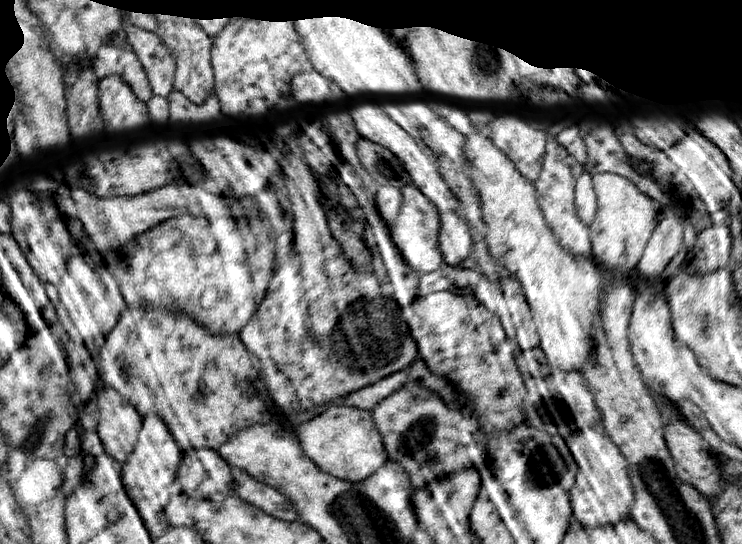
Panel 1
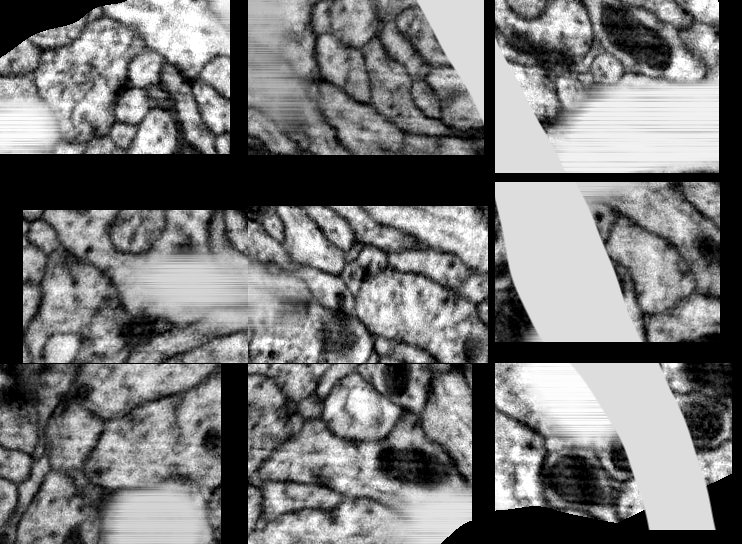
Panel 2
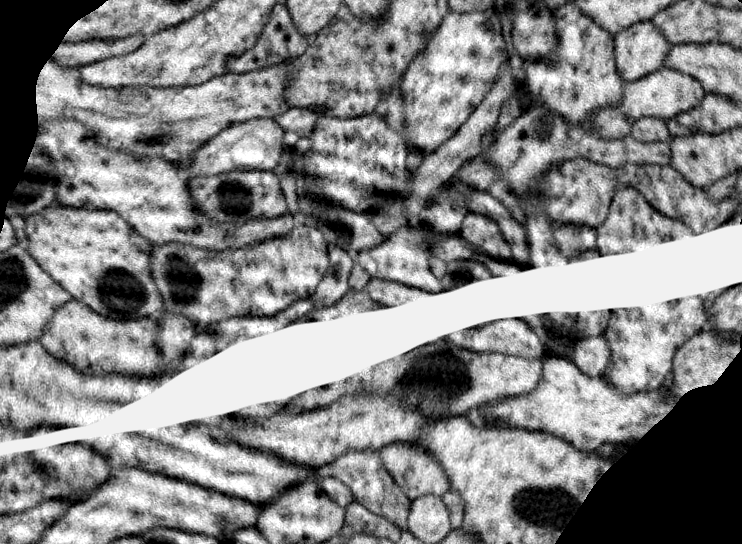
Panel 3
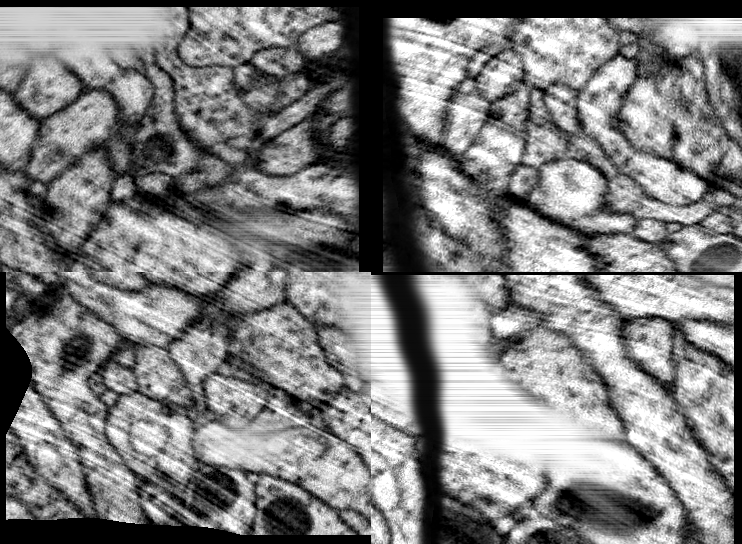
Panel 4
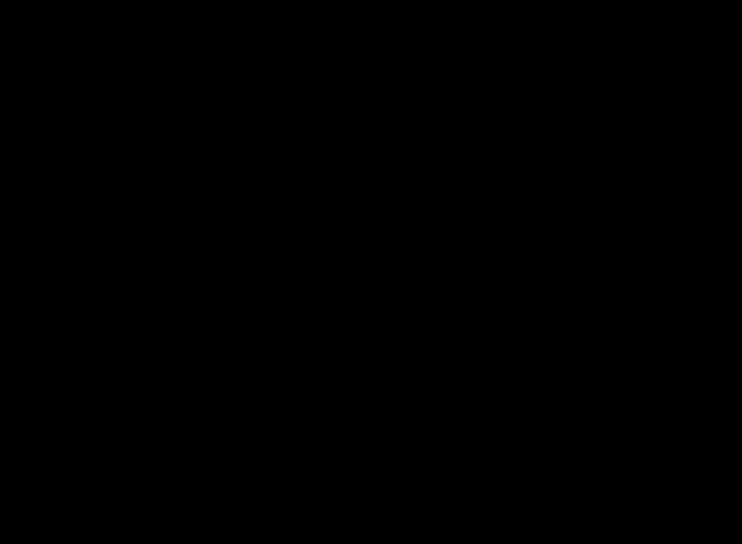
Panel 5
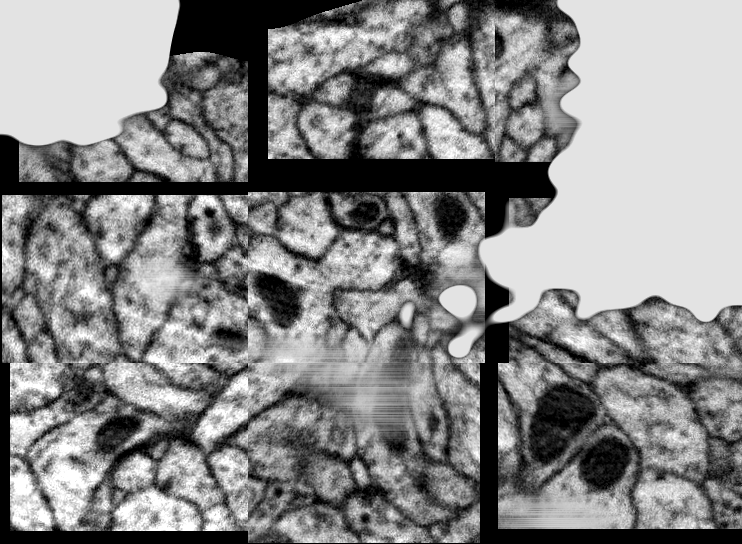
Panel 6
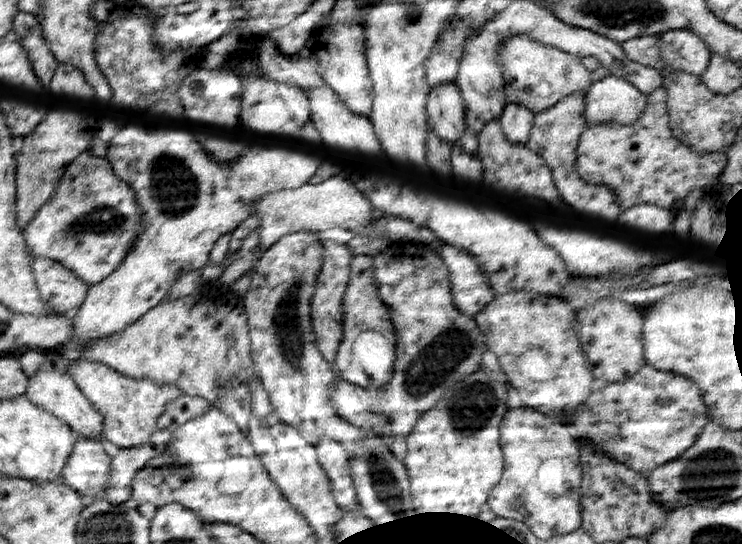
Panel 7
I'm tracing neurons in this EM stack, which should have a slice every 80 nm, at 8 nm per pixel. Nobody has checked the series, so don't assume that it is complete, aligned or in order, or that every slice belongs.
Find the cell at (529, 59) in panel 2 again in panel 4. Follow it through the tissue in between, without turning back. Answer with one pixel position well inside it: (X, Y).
(560, 102)

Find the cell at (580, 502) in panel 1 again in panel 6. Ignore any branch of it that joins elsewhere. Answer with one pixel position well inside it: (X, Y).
(654, 412)

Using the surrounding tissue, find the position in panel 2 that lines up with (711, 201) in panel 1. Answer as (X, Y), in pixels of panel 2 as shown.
(578, 44)

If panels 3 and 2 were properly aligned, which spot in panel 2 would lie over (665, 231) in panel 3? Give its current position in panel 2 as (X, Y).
(56, 95)

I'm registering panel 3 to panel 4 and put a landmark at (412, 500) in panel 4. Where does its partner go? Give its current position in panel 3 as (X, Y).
(105, 124)

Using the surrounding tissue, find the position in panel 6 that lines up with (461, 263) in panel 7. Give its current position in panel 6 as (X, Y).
(565, 362)

